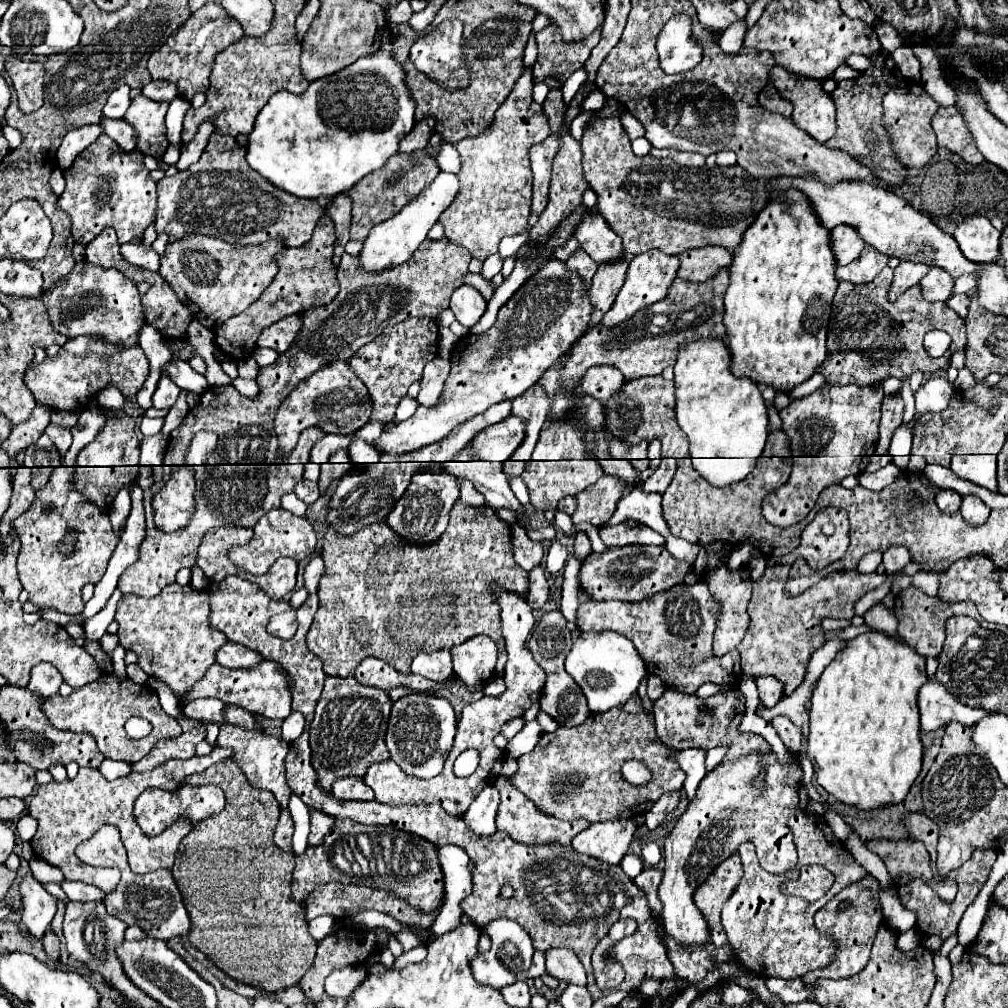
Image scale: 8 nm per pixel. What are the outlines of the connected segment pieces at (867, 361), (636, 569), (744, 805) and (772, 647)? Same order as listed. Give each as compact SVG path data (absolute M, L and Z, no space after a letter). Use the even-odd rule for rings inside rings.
M886 266L872 282L868 284L848 284L840 282L828 325L828 358L818 372L826 376L828 384L858 384L858 386L876 386L886 376L906 378L912 372L936 372L950 364L950 356L956 350L966 348L966 326L964 320L940 302L926 302L922 298L920 286L908 288L896 302L888 300L888 290L892 284L894 272ZM940 328L952 336L952 344L942 358L932 358L924 350L924 334ZM890 350L898 354L852 354L852 352L876 352Z
M622 546L608 548L602 554L592 552L580 568L580 588L592 600L622 600L640 602L648 596L664 592L676 584L682 584L690 564L678 562L664 546Z
M754 752L752 756L742 756L740 760L720 762L712 772L708 772L698 786L696 798L688 804L686 812L680 816L674 830L666 838L666 866L658 890L664 904L664 932L684 946L706 942L710 938L708 924L700 910L694 906L692 896L696 888L710 876L710 872L728 856L732 856L742 842L752 842L758 848L758 860L764 870L774 874L792 870L798 862L798 854L786 820L794 810L806 810L806 806L808 790L804 786L798 758L794 756L784 764L778 762L774 752L768 752L768 756ZM760 768L764 768L764 784L768 784L764 792L756 792L756 788L752 788L752 780L756 780Z
M792 552L788 556L780 556L780 558L770 556L766 560L766 570L764 570L762 578L754 582L754 594L752 594L750 604L748 604L748 614L752 618L752 624L750 624L748 632L744 634L744 640L738 644L738 652L742 656L742 674L750 676L750 678L758 678L758 676L774 676L774 678L778 678L784 684L784 696L790 696L802 684L812 652L818 650L820 646L824 646L826 638L824 638L824 630L820 626L822 620L824 618L852 618L854 612L850 612L850 608L854 608L854 604L868 590L874 590L884 582L884 576L860 574L856 570L832 572L824 580L820 580L814 588L802 592L796 598L788 598L788 596L784 596L784 584L788 580L788 570L790 570L794 560L796 560L796 552Z

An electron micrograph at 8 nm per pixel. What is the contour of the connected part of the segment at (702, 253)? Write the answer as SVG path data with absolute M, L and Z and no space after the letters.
M720 246L696 248L680 254L680 270L678 276L688 282L706 282L716 276L718 270L728 268L732 264L734 254Z

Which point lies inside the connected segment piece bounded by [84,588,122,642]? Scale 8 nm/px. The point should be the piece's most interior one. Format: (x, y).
(95, 627)

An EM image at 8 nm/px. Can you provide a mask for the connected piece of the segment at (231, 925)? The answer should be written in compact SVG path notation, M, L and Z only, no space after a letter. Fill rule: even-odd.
M222 760L206 772L189 776L184 781L184 785L208 784L216 784L226 792L226 806L220 814L202 820L188 836L182 838L172 868L172 876L180 888L192 924L188 940L196 950L204 952L214 966L238 982L262 988L266 992L296 986L304 972L312 966L318 942L310 936L308 924L304 922L304 906L292 900L292 872L296 864L294 854L282 852L274 846L280 806L272 792L254 788L234 760Z

